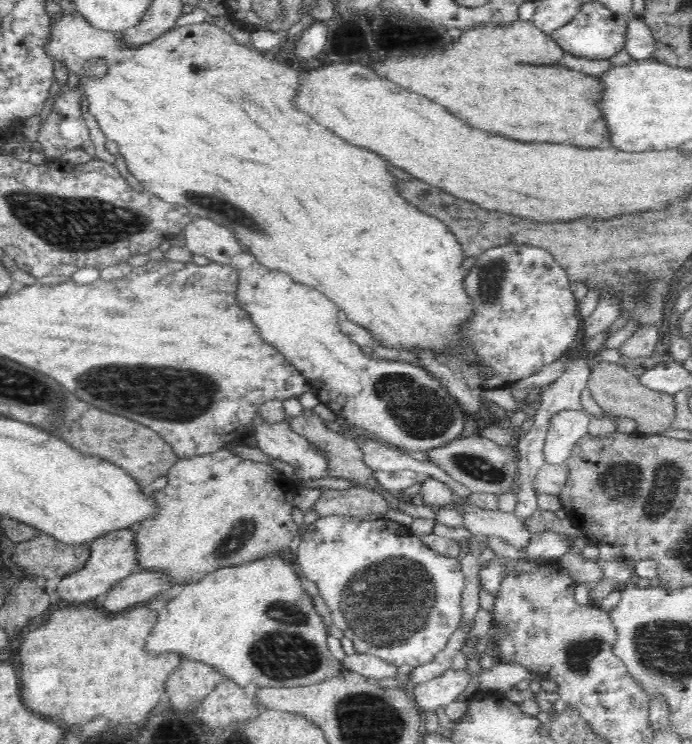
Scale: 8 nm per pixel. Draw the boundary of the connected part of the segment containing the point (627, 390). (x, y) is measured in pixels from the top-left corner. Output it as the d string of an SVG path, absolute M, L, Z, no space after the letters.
M617 361L615 363L598 362L590 370L587 388L604 412L615 413L616 416L625 416L635 420L638 424L638 432L649 435L662 434L664 430L668 430L672 426L676 412L673 395L644 386L638 376L626 371Z

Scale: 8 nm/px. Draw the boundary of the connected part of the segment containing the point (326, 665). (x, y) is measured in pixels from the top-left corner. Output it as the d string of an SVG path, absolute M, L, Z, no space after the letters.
M288 552L270 554L266 557L244 562L242 566L220 568L220 570L214 570L214 572L209 572L198 577L195 581L186 582L182 592L159 611L156 624L150 636L148 636L148 640L146 640L148 653L164 653L166 650L182 652L182 658L202 660L206 664L216 666L225 678L231 678L236 681L236 684L244 687L247 687L248 684L252 684L252 682L262 688L270 686L276 688L301 686L316 684L316 682L328 680L330 676L336 676L336 672L340 672L340 670L343 669L343 665L330 653L329 644L327 643L329 629L322 621L322 616L314 609L313 596L308 595L301 586L302 577L298 571L298 565L295 560L288 555Z

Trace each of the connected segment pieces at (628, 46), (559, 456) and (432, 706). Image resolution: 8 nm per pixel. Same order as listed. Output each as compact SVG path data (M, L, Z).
M628 16L624 50L633 60L653 59L654 41L650 27L642 19L631 19Z
M583 409L560 410L550 418L544 449L545 462L563 464L568 460L576 442L588 435L591 415Z
M450 668L430 680L424 680L422 684L416 684L411 693L422 711L435 711L460 698L459 695L473 675L470 668L463 670Z

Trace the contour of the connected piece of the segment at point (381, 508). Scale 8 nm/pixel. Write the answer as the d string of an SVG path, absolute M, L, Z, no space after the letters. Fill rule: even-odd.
M358 487L347 490L328 489L315 502L312 509L320 517L351 515L363 518L370 514L385 515L389 510L389 504L371 489Z

